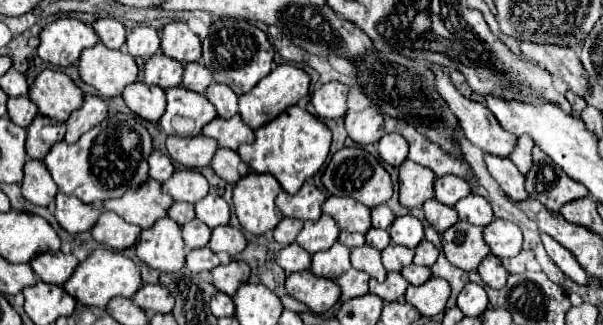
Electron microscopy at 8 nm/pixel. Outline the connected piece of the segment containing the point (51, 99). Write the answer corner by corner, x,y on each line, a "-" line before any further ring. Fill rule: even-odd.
44,70
28,92
42,116
66,122
68,116
84,102
84,92
60,70

